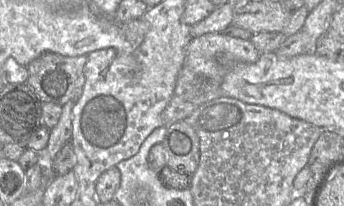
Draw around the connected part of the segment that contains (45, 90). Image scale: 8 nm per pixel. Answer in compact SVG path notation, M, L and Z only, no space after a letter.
M47 52L27 65L27 85L42 102L63 106L77 102L85 84L87 55L63 56Z

